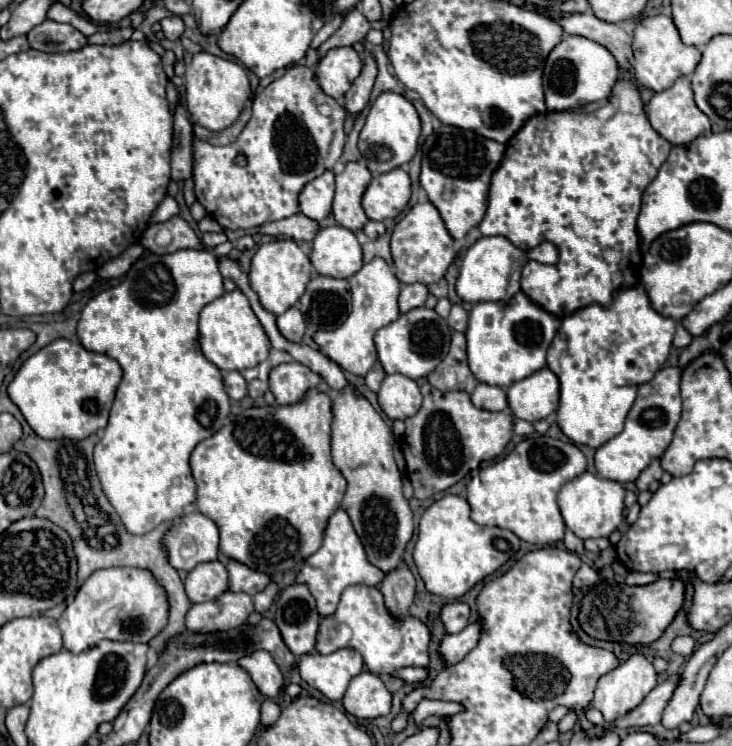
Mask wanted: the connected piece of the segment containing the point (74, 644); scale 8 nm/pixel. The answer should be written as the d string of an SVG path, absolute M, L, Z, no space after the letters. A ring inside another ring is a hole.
M105 568L93 572L79 588L75 600L57 620L63 646L69 652L83 652L99 644L99 640L127 640L147 644L167 624L167 596L155 582L153 574L141 568Z

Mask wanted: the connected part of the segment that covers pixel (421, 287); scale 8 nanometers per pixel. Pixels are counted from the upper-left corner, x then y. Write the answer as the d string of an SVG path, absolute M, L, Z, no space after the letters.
M405 284L403 290L401 290L401 296L399 296L399 308L401 308L401 314L413 310L413 308L419 308L425 304L429 296L429 288L425 284Z

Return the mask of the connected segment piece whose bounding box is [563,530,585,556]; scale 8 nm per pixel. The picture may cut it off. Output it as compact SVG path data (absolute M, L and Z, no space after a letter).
M567 530L567 532L565 532L563 542L565 542L567 550L571 550L571 552L575 552L575 554L579 554L579 556L585 552L585 548L583 548L583 540L581 540L581 538L577 538L571 530Z

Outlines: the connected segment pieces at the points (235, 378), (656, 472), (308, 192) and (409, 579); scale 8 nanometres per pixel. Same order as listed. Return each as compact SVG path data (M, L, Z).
M225 372L225 390L233 400L247 396L247 382L239 372Z
M653 460L637 478L637 490L649 490L655 492L659 488L659 480L661 480L663 468L661 468L661 460Z
M327 170L319 178L311 180L299 194L301 214L317 222L323 222L331 214L333 196L335 196L335 174Z
M401 560L401 564L387 572L381 582L381 592L385 596L387 608L395 616L407 614L413 598L415 598L415 576L407 568L407 564Z

